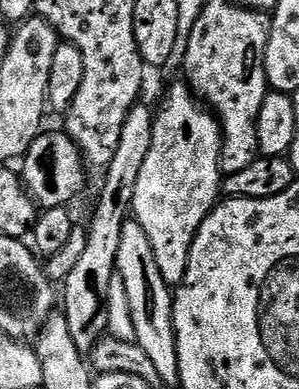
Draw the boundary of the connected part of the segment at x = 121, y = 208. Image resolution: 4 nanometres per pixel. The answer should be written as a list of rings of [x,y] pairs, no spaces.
[[[139,101],[135,103],[134,108],[128,113],[128,117],[124,117],[124,129],[120,129],[120,141],[116,141],[116,149],[112,153],[112,161],[106,166],[104,174],[101,176],[102,188],[98,191],[98,200],[94,203],[94,216],[91,217],[90,223],[86,227],[86,244],[84,245],[84,253],[80,256],[80,261],[76,261],[75,267],[72,269],[72,273],[68,273],[65,283],[61,284],[60,287],[60,303],[64,308],[64,314],[68,321],[68,329],[72,333],[72,341],[76,343],[76,349],[83,353],[88,353],[94,346],[97,345],[99,339],[103,338],[107,334],[108,328],[106,325],[106,304],[104,302],[108,289],[110,288],[110,282],[112,277],[116,274],[116,253],[120,253],[120,233],[122,227],[131,218],[132,215],[132,204],[134,202],[134,194],[136,193],[136,180],[140,177],[140,168],[144,165],[145,158],[148,157],[148,149],[152,147],[152,129],[154,128],[154,111],[151,108],[146,108],[145,102]]]

